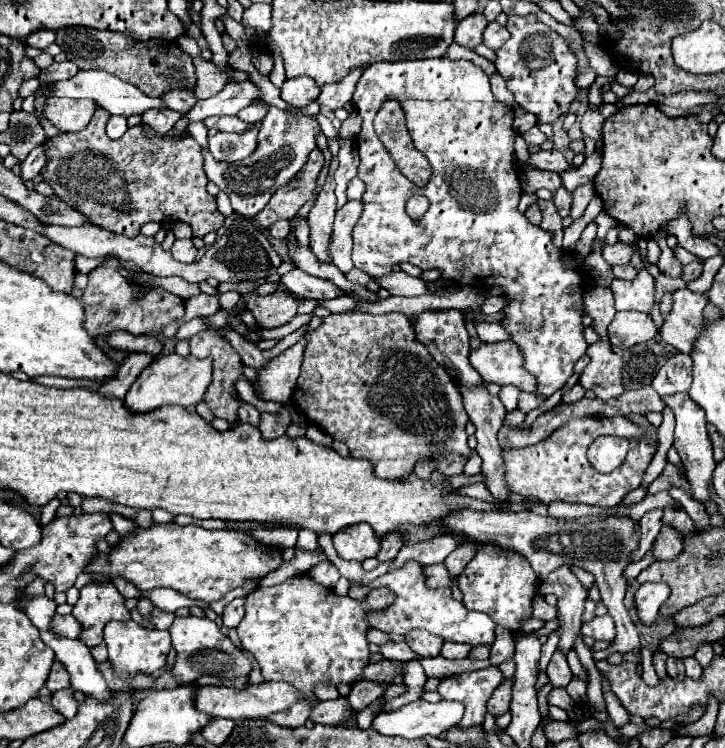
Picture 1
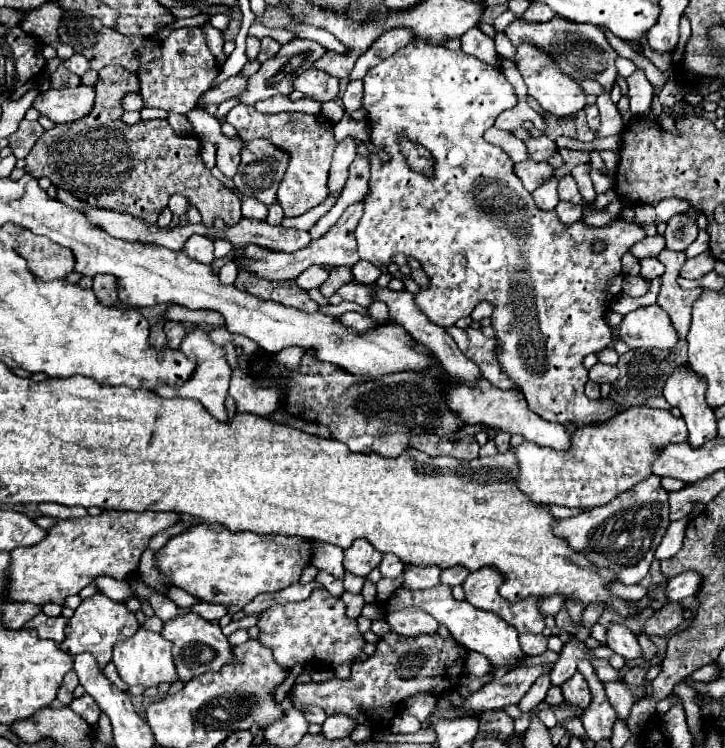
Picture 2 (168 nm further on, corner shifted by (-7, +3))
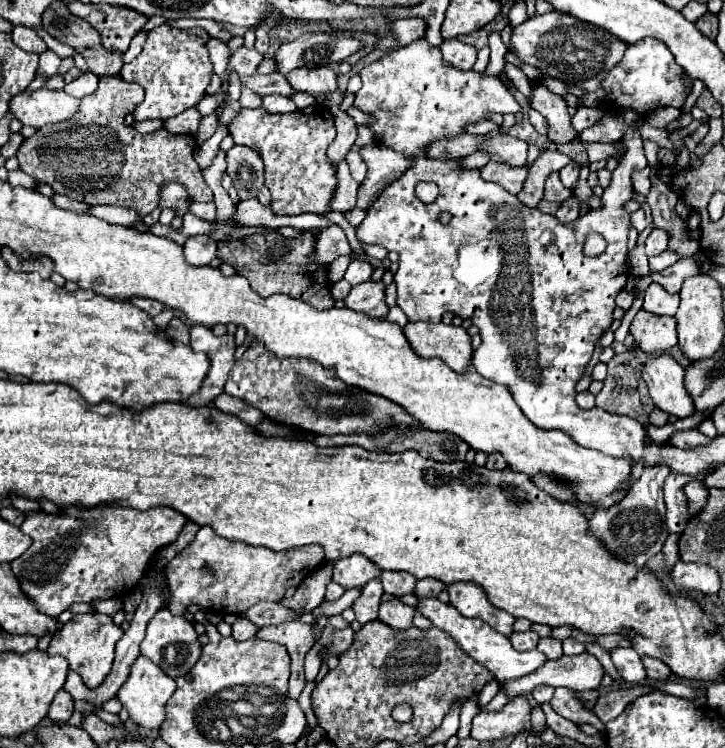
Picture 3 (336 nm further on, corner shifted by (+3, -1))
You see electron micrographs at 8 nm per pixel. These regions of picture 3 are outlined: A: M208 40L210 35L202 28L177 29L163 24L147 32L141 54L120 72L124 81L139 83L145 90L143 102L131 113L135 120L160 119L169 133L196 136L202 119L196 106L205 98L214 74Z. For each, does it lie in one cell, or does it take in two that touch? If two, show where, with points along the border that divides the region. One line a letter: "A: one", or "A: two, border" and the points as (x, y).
A: two, border (195, 107), (191, 106), (169, 117), (164, 122)

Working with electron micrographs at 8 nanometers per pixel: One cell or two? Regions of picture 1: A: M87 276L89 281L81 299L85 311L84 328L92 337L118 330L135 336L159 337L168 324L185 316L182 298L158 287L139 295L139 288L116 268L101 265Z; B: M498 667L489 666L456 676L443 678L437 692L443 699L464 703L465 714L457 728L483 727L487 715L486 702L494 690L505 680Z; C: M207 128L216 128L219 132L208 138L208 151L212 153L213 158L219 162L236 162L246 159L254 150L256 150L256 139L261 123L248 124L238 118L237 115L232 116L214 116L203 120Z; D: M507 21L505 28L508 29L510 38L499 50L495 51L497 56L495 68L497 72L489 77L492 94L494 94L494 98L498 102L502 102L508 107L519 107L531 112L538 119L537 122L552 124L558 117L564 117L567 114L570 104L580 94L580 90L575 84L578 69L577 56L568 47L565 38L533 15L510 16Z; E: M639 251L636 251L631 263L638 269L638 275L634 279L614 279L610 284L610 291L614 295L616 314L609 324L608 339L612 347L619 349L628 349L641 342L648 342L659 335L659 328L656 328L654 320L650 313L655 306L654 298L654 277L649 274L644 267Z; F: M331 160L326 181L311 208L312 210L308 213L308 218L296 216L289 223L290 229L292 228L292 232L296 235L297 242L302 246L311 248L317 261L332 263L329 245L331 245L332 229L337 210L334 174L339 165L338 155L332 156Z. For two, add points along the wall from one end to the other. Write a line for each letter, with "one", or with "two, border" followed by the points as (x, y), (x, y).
A: one
B: one
C: two, border (255, 126), (240, 132), (219, 132)
D: two, border (497, 71), (512, 92), (516, 106)
E: two, border (617, 311), (637, 310), (649, 314)
F: two, border (307, 218), (308, 232), (309, 246)

